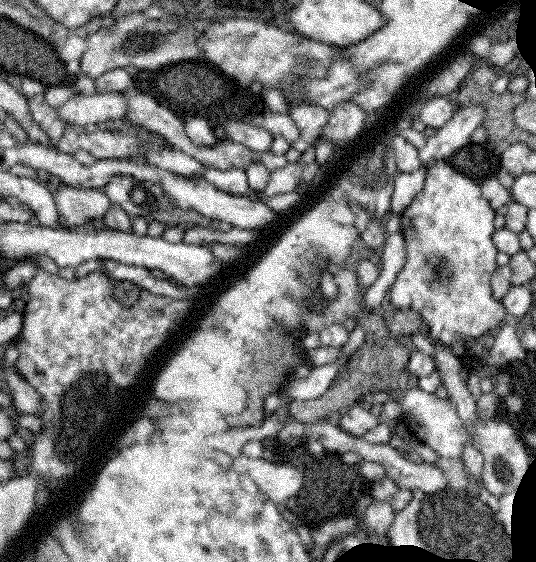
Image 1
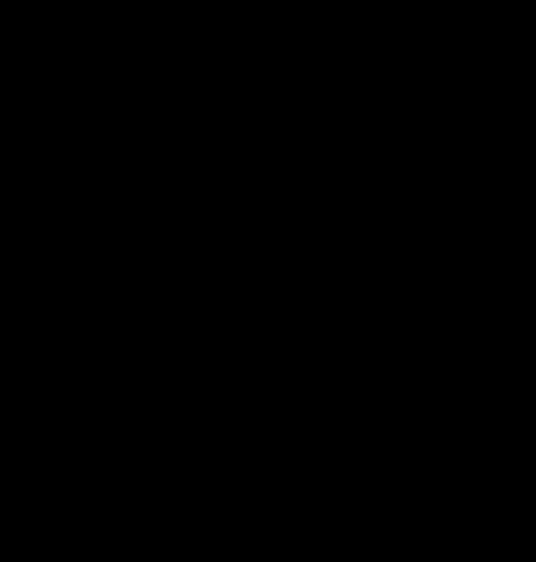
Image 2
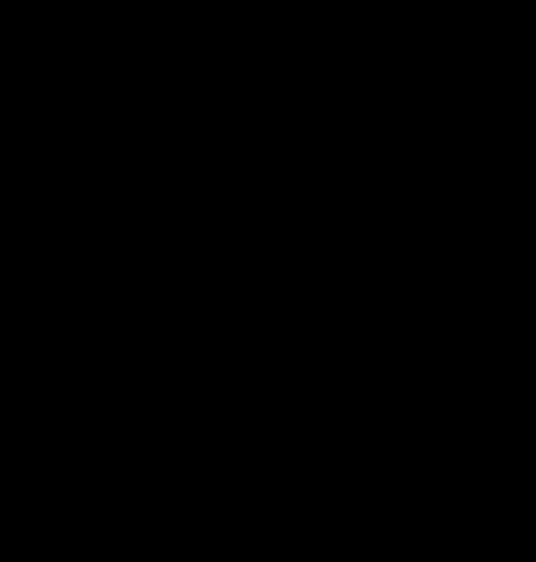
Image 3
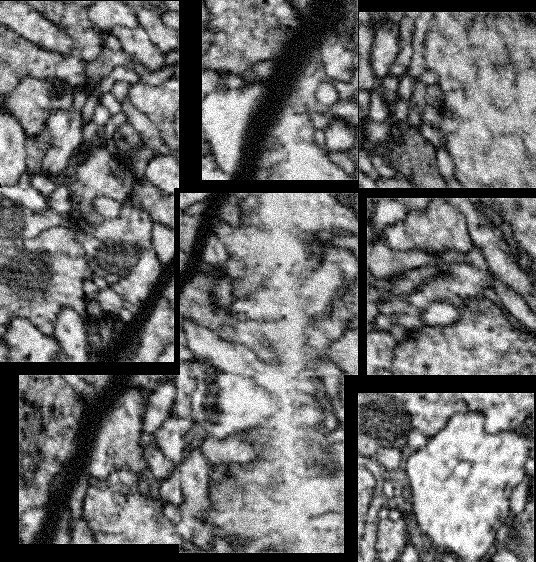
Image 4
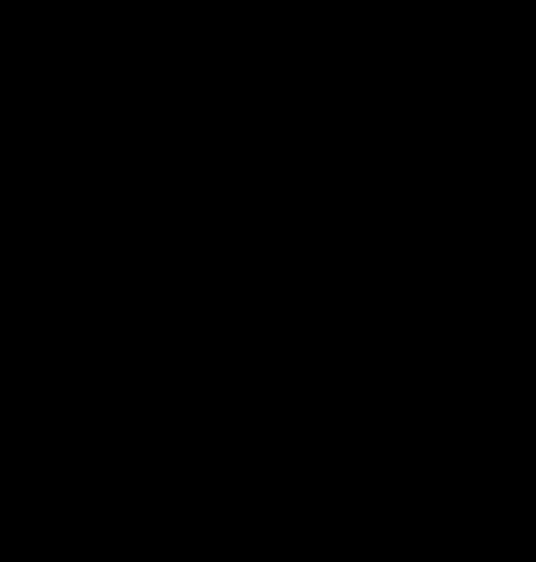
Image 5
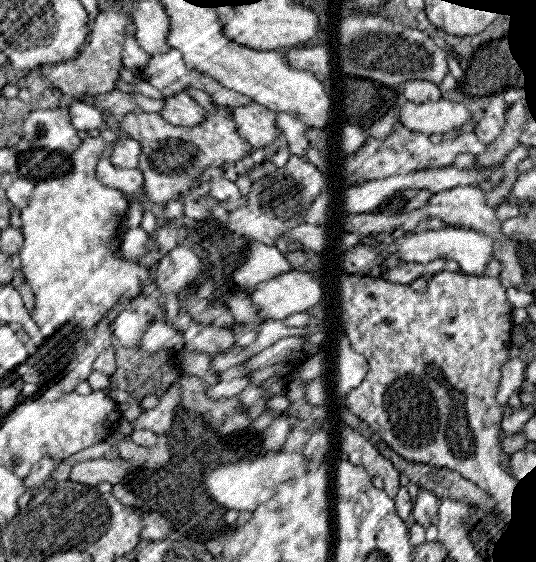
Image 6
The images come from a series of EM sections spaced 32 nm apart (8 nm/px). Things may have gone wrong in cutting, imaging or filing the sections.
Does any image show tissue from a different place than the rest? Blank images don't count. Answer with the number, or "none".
4

